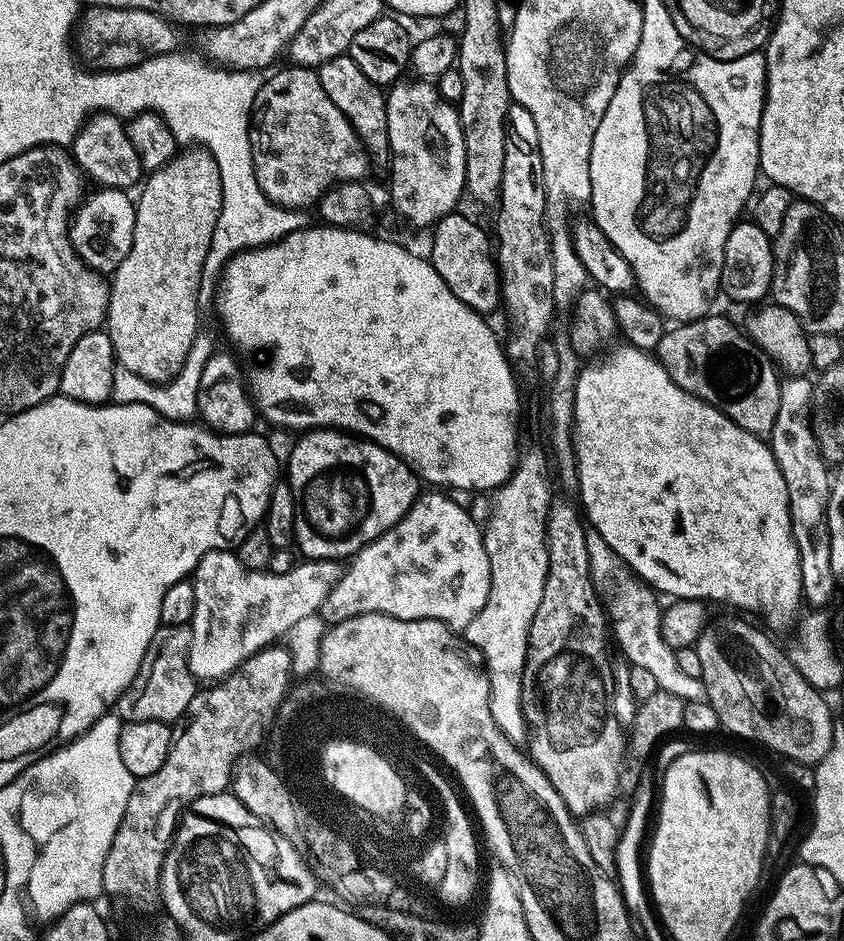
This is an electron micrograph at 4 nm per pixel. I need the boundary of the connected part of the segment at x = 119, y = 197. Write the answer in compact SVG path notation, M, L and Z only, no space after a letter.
M104 188L96 190L92 197L85 199L75 209L74 219L70 224L72 244L76 253L83 258L84 263L96 269L101 274L108 274L117 264L126 258L134 238L134 222L136 221L136 205L133 197L127 191L119 188Z

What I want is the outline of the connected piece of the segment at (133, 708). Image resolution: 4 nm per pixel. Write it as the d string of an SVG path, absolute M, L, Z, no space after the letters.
M189 625L162 626L154 634L134 682L116 699L115 715L124 722L162 722L171 725L183 716L186 706L196 697L198 681L188 665L188 647L192 641Z

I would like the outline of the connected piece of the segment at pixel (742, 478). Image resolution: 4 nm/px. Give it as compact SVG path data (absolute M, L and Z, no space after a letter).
M621 347L617 352L610 353L601 364L592 364L589 368L588 365L581 367L580 376L576 379L576 401L570 439L576 459L574 475L580 479L579 503L587 523L599 536L606 538L610 550L622 557L628 567L657 593L665 592L668 598L677 600L725 600L736 608L761 612L776 628L784 628L788 623L789 627L801 611L802 574L798 562L798 546L794 542L790 522L786 478L782 478L782 470L778 470L778 462L771 447L761 437L739 428L734 421L726 418L705 400L682 390L682 386L678 386L672 381L670 374L666 374L655 355L634 347Z

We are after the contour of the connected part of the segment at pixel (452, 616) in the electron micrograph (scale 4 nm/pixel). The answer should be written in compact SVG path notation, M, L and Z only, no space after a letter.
M424 490L417 496L415 502L410 506L408 513L401 518L390 530L386 530L376 540L371 540L364 548L356 551L355 556L347 561L346 567L341 571L340 581L330 590L326 602L321 606L319 615L324 617L325 625L331 626L338 622L346 622L346 618L354 618L362 614L382 614L383 616L393 616L399 620L437 620L447 624L453 630L462 630L486 606L486 594L490 594L490 558L486 558L486 546L484 545L484 534L481 525L476 525L476 520L459 504L456 500L451 500L443 491Z

